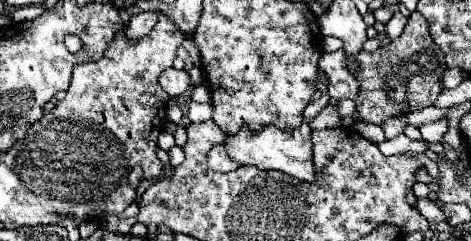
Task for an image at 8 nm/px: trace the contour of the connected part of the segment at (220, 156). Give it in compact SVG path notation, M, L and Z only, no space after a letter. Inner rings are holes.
M214 146L214 148L208 152L206 160L208 160L208 166L210 166L214 172L230 172L230 170L236 170L236 168L238 168L238 164L234 164L234 162L228 158L224 146Z

